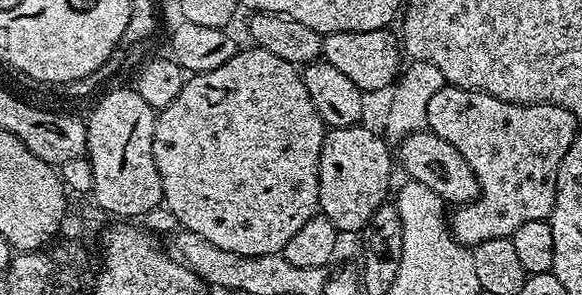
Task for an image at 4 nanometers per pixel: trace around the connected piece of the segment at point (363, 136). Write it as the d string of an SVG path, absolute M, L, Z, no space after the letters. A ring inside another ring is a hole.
M354 124L348 128L333 128L324 135L323 145L321 146L321 158L319 159L319 206L318 211L329 218L329 222L333 222L333 226L339 228L340 233L347 234L347 232L355 232L355 234L362 233L363 227L369 222L369 218L373 218L373 214L378 210L382 204L388 199L387 191L391 188L391 164L393 168L393 152L387 149L388 141L384 139L378 132L374 132L371 128L363 128L359 124Z

